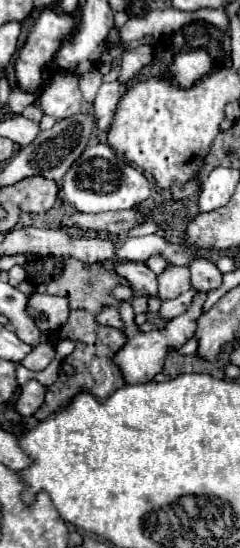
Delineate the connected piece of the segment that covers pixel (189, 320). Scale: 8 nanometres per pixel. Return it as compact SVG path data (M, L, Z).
M198 293L196 299L192 301L190 309L186 313L182 313L180 317L176 317L174 321L168 323L166 329L155 329L153 333L140 333L138 325L134 323L134 311L130 303L120 303L120 319L122 319L122 333L126 337L124 347L114 355L114 363L120 367L124 381L126 383L146 383L150 379L154 379L154 375L162 373L164 369L164 359L168 349L181 348L189 339L194 337L197 329L198 317L202 315L202 303L206 301L206 293Z

